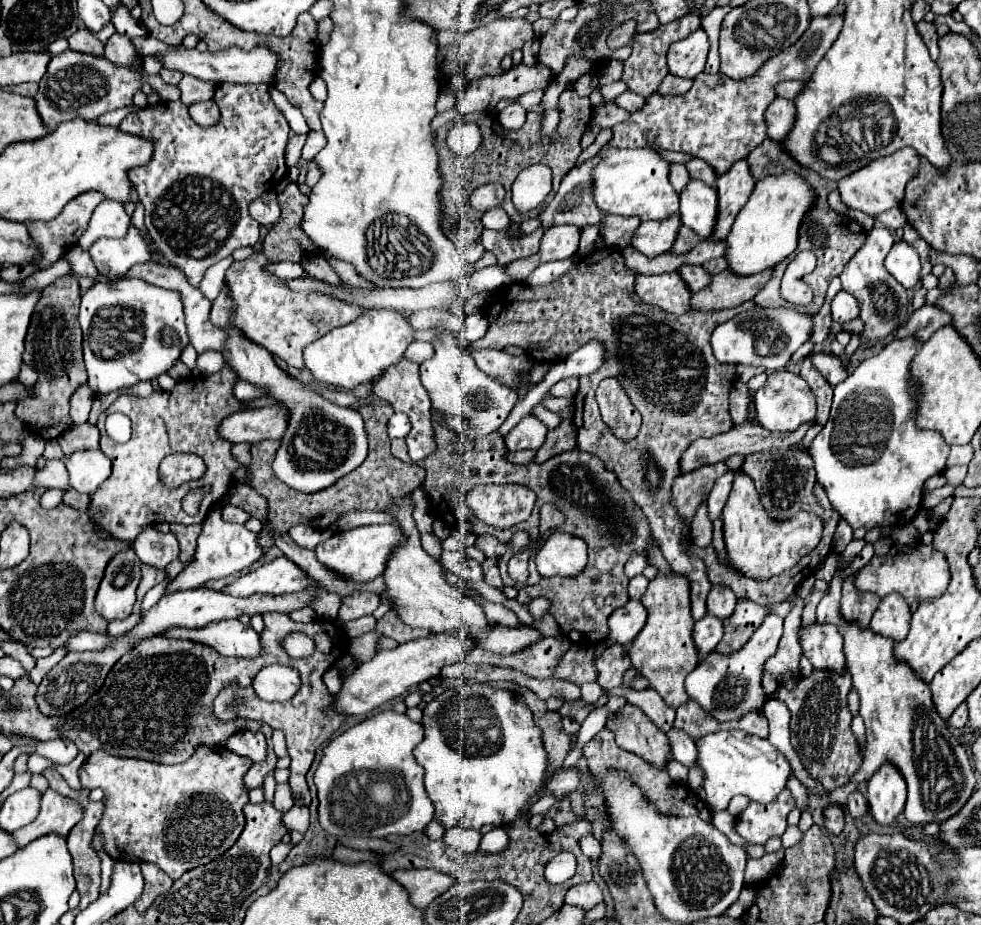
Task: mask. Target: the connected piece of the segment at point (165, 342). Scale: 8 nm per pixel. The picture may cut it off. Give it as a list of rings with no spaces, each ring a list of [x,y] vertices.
[[[137,278],[95,282],[81,298],[79,324],[83,330],[83,358],[89,386],[99,394],[165,374],[189,344],[181,294]]]

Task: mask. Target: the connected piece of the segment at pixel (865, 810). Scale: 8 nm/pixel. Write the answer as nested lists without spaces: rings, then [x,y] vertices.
[[[853,792],[853,794],[849,796],[847,810],[849,810],[849,814],[851,814],[855,820],[857,820],[857,818],[863,818],[863,816],[869,814],[869,802],[867,802],[867,798],[861,796],[859,792]]]

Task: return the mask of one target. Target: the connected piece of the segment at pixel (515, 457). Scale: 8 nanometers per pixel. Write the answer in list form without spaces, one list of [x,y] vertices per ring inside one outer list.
[[[523,450],[518,452],[511,452],[507,453],[507,460],[511,463],[515,464],[527,464],[535,458],[536,451],[534,450]]]

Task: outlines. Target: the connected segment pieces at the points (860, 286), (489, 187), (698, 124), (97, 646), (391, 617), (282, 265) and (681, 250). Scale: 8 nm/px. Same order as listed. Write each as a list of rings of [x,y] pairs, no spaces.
[[[875,226],[867,232],[867,240],[863,244],[863,248],[847,262],[843,274],[841,274],[841,282],[843,282],[843,290],[853,294],[859,302],[859,318],[863,320],[863,332],[859,334],[861,346],[867,346],[869,342],[881,342],[883,338],[895,334],[901,326],[907,324],[907,318],[911,314],[911,302],[909,302],[909,294],[907,288],[903,288],[899,282],[895,282],[895,278],[885,270],[883,260],[889,254],[889,250],[893,248],[895,240],[893,234],[885,228],[885,226]]]
[[[483,184],[471,194],[471,206],[479,212],[501,208],[503,200],[505,200],[505,190],[499,184]]]
[[[841,14],[813,18],[805,34],[793,46],[765,60],[765,64],[751,78],[733,80],[721,72],[701,72],[693,80],[691,90],[681,96],[663,96],[659,92],[651,94],[639,110],[631,112],[627,122],[611,128],[613,136],[605,148],[643,148],[657,144],[665,150],[689,152],[713,166],[717,174],[727,172],[733,162],[745,158],[767,138],[765,110],[777,98],[775,86],[787,80],[811,78],[823,54],[837,40],[839,30]]]
[[[77,632],[73,636],[69,636],[69,640],[65,642],[67,652],[85,652],[85,650],[101,650],[107,644],[105,634],[91,634],[91,632]]]
[[[393,610],[388,611],[383,618],[377,620],[374,629],[381,635],[393,638],[397,642],[409,642],[409,640],[423,638],[423,636],[429,634],[427,630],[403,626],[403,622],[399,622],[399,618],[397,618],[397,614]]]
[[[279,262],[279,264],[273,264],[273,266],[267,266],[267,272],[275,274],[275,276],[279,276],[283,280],[307,276],[307,274],[303,274],[303,270],[299,270],[299,264],[293,264],[293,262]]]
[[[681,226],[679,228],[679,236],[677,236],[677,240],[675,240],[675,244],[673,244],[671,250],[675,254],[685,254],[685,252],[689,252],[697,244],[697,240],[701,240],[701,238],[699,236],[689,236],[689,228]]]

